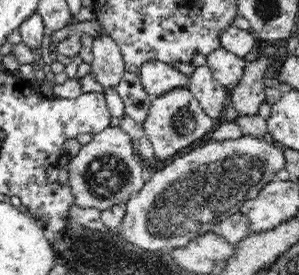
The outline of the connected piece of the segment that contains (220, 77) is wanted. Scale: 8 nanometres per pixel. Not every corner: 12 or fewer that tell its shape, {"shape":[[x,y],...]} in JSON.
{"shape":[[221,47],[208,56],[213,77],[230,91],[246,62]]}

